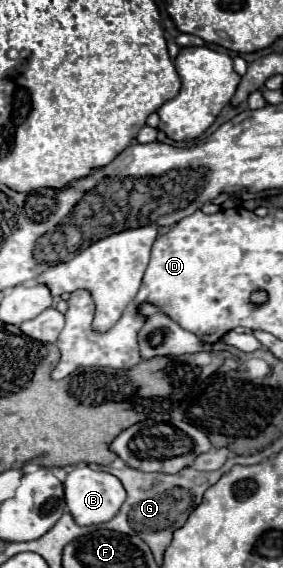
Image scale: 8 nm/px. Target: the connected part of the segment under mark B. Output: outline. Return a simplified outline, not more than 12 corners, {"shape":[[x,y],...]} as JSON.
{"shape":[[72,467],[66,505],[78,525],[106,523],[126,501],[110,473]]}

